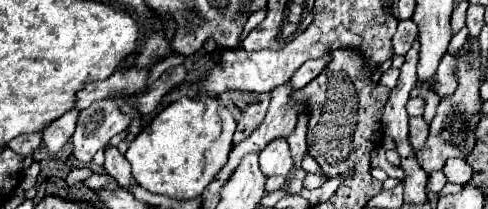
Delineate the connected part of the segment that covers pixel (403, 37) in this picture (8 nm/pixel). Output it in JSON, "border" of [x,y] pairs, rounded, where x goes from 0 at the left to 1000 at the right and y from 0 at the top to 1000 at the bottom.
{"border":[[[824,96],[816,115],[816,144],[811,144],[807,182],[803,182],[807,249],[820,258],[820,268],[828,268],[844,230],[844,211],[848,211],[852,182],[857,182],[857,124],[844,96]]]}

